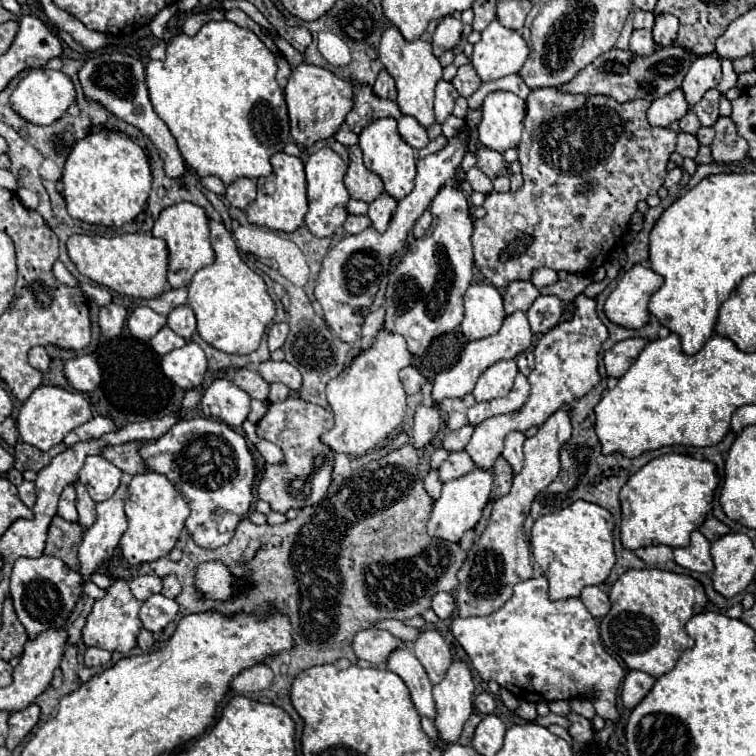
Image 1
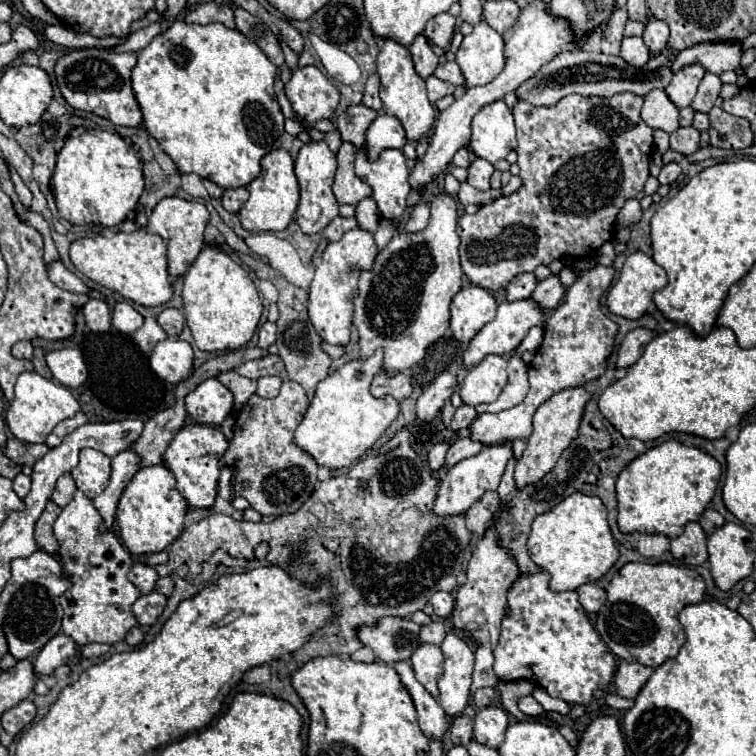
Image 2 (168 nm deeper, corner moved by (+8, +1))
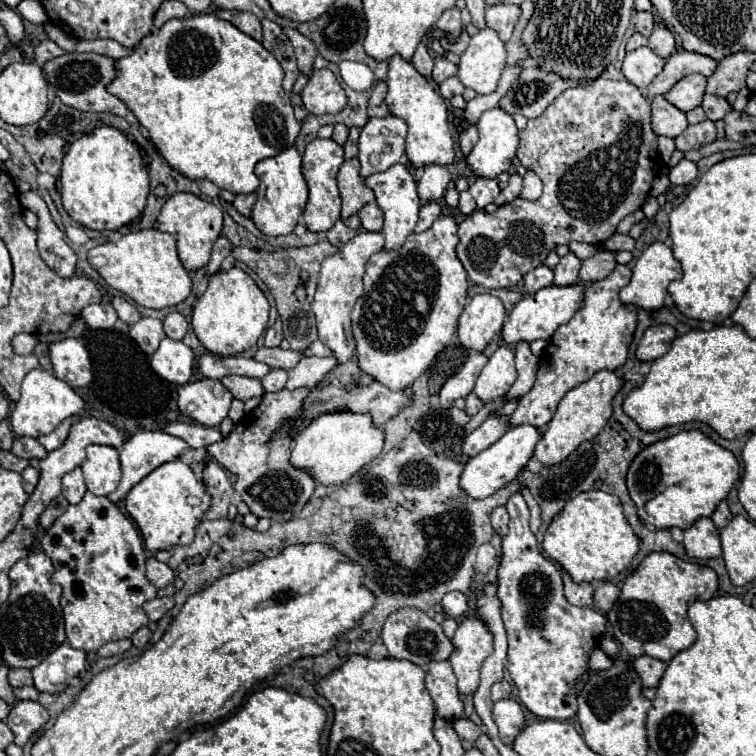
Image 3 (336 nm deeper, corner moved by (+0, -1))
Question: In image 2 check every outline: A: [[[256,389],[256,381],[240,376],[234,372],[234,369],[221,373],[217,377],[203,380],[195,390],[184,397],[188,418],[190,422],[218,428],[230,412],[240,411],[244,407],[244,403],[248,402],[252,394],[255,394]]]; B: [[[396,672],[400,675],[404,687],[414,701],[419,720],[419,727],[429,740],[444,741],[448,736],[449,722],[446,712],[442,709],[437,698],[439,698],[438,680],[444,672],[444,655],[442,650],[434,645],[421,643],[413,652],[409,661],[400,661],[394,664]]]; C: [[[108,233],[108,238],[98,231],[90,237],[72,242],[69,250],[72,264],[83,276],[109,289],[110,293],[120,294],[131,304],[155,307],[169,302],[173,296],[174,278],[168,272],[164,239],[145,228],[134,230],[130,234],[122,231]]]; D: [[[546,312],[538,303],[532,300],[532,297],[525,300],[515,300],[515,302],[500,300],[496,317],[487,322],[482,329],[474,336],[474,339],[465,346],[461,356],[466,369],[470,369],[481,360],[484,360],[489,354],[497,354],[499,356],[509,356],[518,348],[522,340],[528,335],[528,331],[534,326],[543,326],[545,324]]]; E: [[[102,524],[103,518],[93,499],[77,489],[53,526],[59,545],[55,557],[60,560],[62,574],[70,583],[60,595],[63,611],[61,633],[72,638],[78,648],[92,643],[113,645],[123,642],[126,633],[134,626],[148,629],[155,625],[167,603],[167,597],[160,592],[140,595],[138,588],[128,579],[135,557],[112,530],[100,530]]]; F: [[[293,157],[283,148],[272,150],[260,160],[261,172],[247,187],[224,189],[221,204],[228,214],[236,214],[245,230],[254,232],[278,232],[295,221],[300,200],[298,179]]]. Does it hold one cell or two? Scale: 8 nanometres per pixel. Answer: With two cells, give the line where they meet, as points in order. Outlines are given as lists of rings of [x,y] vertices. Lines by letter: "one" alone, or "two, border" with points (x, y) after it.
A: two, border (216, 377), (231, 393), (233, 397), (233, 410)
B: two, border (409, 661), (408, 663), (413, 670), (415, 679), (436, 699)
C: one
D: one
E: two, border (140, 595), (131, 606), (131, 612), (138, 624)
F: two, border (247, 187), (247, 199), (236, 214)

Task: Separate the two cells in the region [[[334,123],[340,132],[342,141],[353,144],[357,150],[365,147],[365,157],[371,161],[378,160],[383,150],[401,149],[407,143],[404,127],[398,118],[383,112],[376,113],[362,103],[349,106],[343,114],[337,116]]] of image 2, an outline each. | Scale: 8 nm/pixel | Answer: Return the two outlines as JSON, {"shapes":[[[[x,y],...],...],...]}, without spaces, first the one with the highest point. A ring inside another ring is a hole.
{"shapes":[[[[364,104],[349,106],[343,114],[337,116],[334,123],[340,132],[343,142],[353,144],[357,150],[365,147],[365,131],[378,116],[376,111],[368,109]]],[[[378,113],[365,131],[365,157],[375,161],[383,150],[401,149],[407,143],[404,127],[398,118]]]]}

